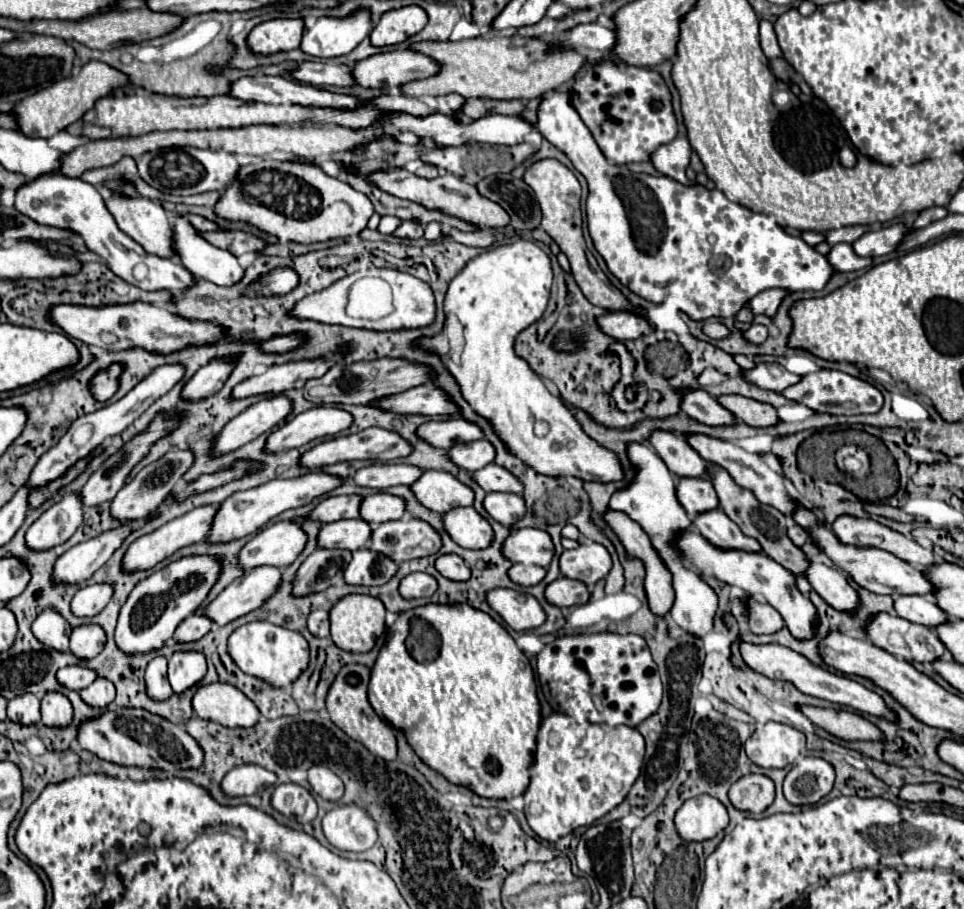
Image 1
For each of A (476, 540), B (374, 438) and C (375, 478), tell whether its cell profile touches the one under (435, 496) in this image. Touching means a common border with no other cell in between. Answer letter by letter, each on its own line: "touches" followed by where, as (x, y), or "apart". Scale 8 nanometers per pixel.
A: touches (455, 507)
B: apart
C: touches (416, 478)

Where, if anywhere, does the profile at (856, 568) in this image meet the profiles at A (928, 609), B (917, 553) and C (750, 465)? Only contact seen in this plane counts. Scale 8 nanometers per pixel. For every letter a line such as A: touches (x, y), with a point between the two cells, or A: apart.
A: touches (913, 594)
B: touches (873, 546)
C: touches (791, 509)

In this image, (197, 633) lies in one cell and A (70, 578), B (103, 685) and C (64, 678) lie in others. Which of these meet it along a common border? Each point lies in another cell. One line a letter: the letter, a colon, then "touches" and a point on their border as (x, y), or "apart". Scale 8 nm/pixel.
A: apart
B: apart
C: apart

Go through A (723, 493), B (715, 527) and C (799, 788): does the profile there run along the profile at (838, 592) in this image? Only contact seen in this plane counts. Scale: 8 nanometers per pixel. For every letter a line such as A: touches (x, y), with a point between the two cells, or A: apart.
A: touches (805, 569)
B: apart
C: apart

